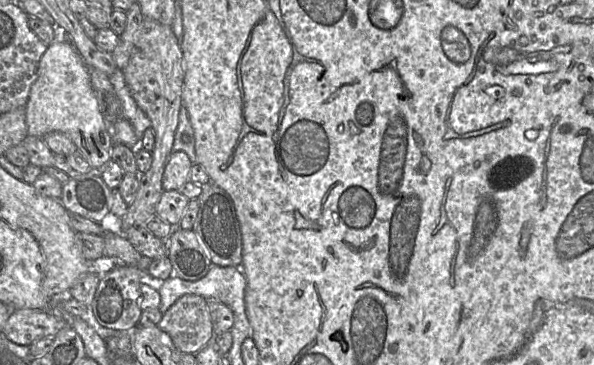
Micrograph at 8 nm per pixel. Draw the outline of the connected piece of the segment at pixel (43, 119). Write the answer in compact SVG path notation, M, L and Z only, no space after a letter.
M58 37L47 47L25 109L28 135L39 138L50 132L68 135L96 171L100 171L111 160L113 141L110 124L101 111L92 87L89 67L66 37Z

